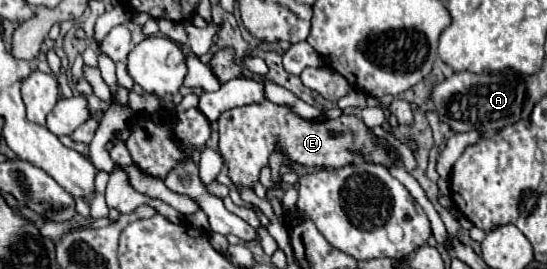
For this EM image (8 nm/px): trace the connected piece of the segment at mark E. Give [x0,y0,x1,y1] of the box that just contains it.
[218,101,400,187]

